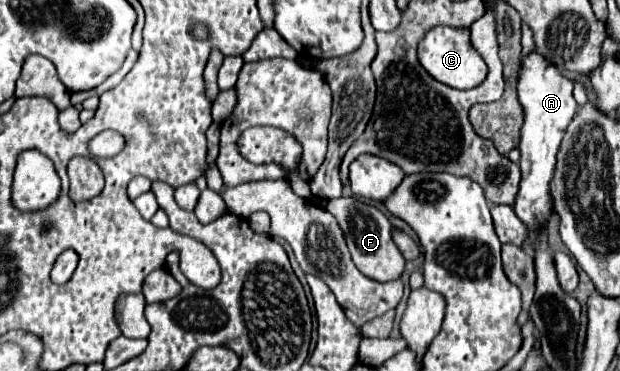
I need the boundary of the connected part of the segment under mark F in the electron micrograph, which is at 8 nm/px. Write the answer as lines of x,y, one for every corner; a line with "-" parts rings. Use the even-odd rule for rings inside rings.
343,195
337,199
329,199
325,209
329,213
333,213
337,223
341,225
341,231
345,233
345,243
353,257
353,263
357,265
357,269
363,275
369,275
375,281
399,279
399,275
403,273
403,267
405,267
405,259
391,237
393,227
389,223
389,219
377,207
367,205
351,195

